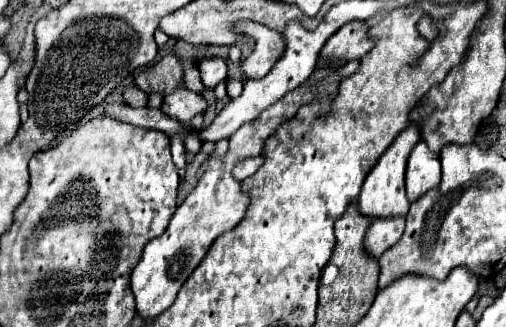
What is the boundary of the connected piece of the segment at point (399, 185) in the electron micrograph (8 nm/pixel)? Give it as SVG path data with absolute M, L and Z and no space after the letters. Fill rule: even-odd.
M410 123L396 139L394 143L386 149L386 153L378 159L378 163L372 167L372 171L368 173L362 191L358 195L358 205L360 205L360 213L368 215L368 217L398 217L398 215L406 215L410 201L406 197L406 189L404 189L404 171L406 171L406 161L410 151L414 149L414 145L420 141L420 125L418 123Z

